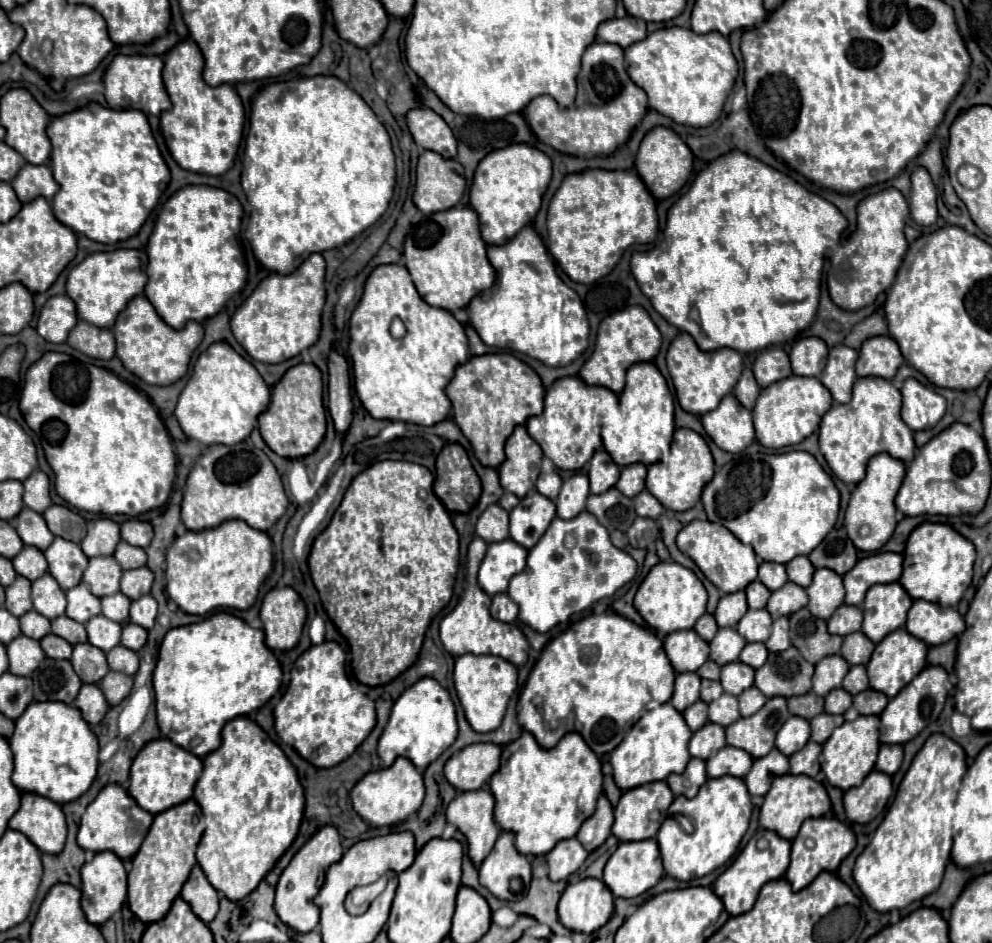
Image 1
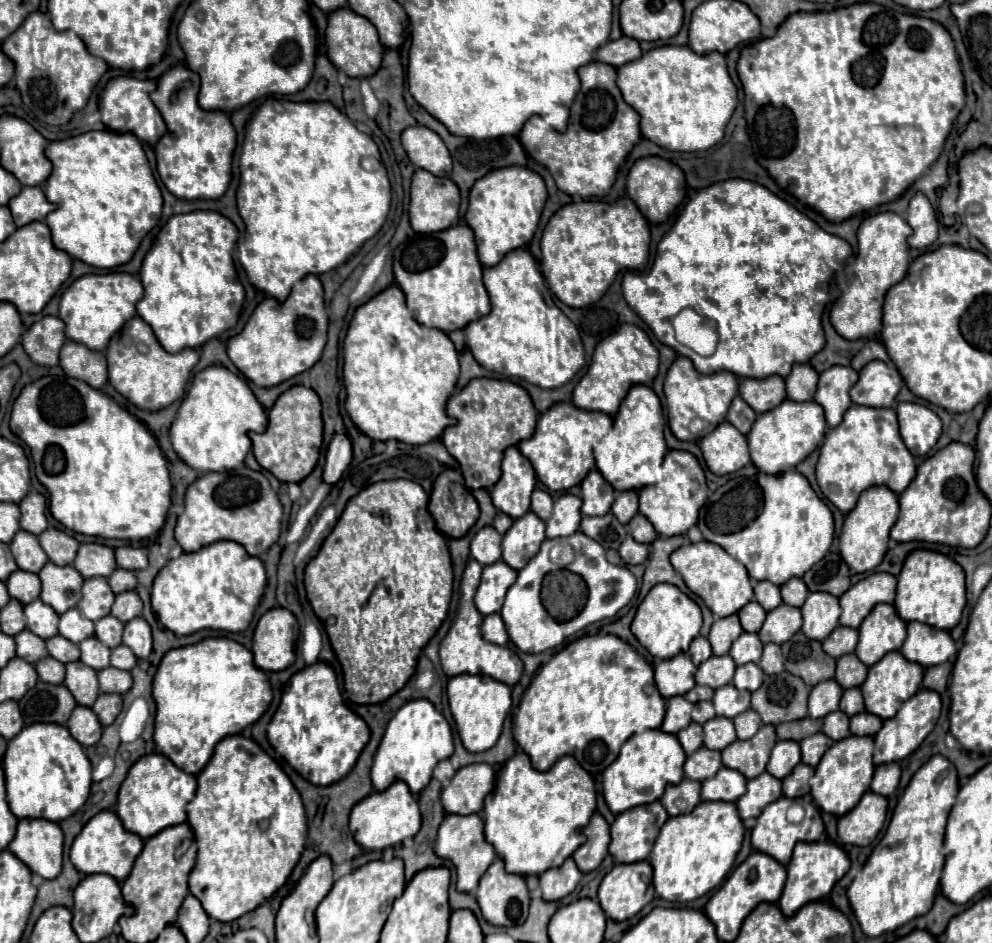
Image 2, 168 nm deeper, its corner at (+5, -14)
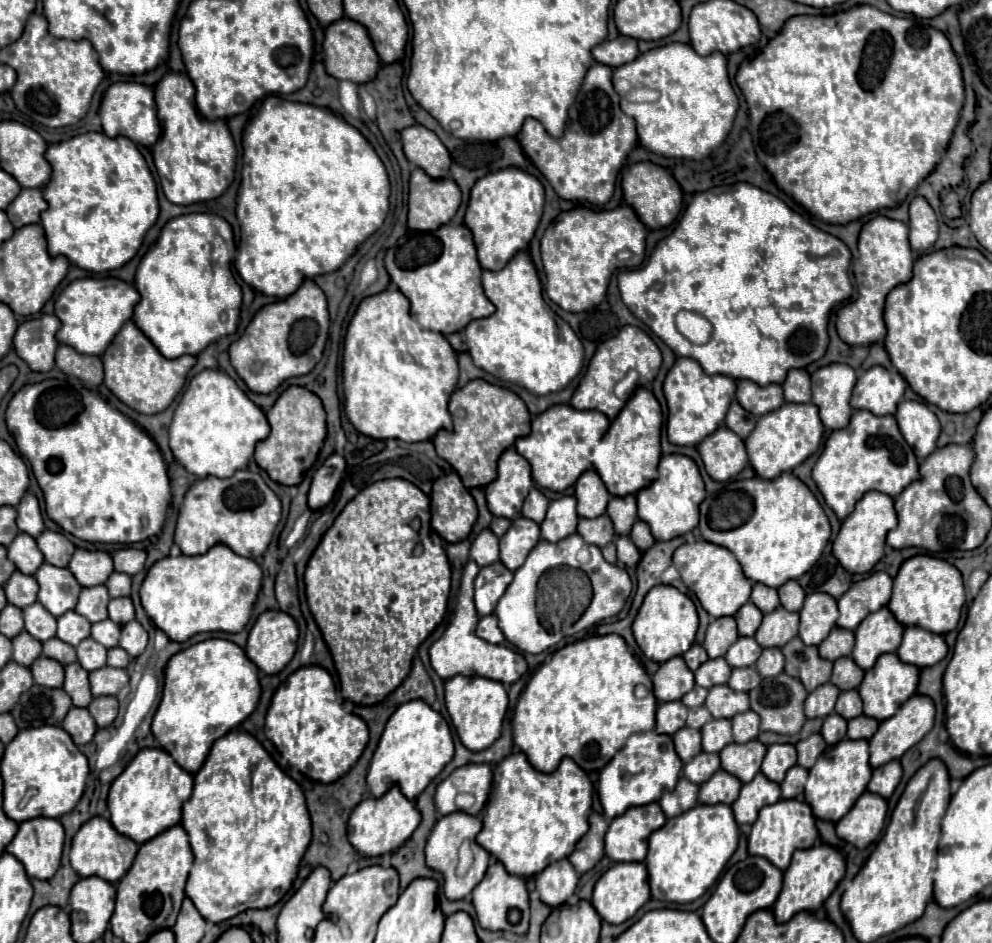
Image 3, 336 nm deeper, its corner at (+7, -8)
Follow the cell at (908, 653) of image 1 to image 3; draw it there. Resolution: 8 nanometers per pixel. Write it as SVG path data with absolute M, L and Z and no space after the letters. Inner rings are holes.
M882 654L876 660L876 664L870 670L866 670L866 676L858 688L864 700L864 714L878 720L886 720L894 716L898 706L902 706L906 698L916 694L916 686L918 686L918 668L914 664L902 662L896 654Z

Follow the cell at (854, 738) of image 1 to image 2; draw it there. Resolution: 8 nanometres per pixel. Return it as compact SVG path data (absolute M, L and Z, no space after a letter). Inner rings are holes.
M848 736L840 742L834 742L828 752L822 756L820 764L816 766L816 774L810 780L812 798L822 812L828 812L836 818L850 812L858 802L860 796L868 790L874 772L874 740L870 736Z

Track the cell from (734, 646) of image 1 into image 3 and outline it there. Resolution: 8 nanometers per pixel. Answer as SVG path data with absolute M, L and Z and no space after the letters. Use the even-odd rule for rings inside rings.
M714 658L714 660L706 660L696 672L696 684L702 688L712 688L718 684L726 684L730 678L732 668L728 666L728 662L724 658Z

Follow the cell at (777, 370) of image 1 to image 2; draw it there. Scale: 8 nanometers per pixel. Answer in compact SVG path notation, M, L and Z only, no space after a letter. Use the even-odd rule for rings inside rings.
M770 376L764 380L744 378L740 382L740 396L756 414L764 414L768 408L776 408L776 404L786 400L784 380L780 376Z

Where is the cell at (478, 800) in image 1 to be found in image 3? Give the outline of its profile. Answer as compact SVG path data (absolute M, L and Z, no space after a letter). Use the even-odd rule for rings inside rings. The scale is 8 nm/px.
M452 812L448 816L440 816L428 836L426 862L430 868L440 870L444 874L444 894L448 900L468 898L474 886L484 878L490 854L480 844L476 844L476 834L480 832L480 828L482 828L480 816L472 816L466 812Z

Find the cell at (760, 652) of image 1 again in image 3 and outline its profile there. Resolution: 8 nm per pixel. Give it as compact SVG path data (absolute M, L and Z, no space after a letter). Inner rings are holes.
M746 666L746 668L734 668L732 670L732 676L728 680L728 686L732 690L738 690L738 692L750 692L754 690L758 684L760 684L760 674L756 672L754 666Z

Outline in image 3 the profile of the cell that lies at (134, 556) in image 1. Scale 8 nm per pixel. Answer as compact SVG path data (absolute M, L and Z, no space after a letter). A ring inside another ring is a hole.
M112 572L106 588L110 592L110 598L118 598L118 596L128 596L130 594L130 576L122 574L122 572Z

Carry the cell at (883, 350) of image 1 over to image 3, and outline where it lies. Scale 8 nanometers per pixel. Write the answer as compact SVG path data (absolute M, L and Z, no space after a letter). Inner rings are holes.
M872 366L860 374L850 404L856 410L870 410L876 416L894 414L904 390L906 380L898 374L898 370Z

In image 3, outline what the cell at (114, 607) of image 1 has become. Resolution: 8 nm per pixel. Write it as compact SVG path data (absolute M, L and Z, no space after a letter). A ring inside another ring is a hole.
M110 618L96 622L92 624L92 638L106 648L114 648L118 646L118 640L120 640L120 626Z

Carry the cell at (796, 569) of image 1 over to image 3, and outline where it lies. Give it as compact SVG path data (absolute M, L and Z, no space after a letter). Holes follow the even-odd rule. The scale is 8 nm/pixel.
M788 580L786 584L782 584L778 588L778 594L780 594L782 606L790 612L798 612L802 608L802 602L804 602L804 596L806 596L802 586L796 580Z

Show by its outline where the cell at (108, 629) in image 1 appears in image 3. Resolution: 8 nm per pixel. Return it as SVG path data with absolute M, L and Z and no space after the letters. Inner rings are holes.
M94 638L82 640L82 642L76 646L76 652L78 652L78 662L80 662L82 668L86 668L88 672L106 666L106 652L108 652L108 650L106 650L100 642L96 642Z

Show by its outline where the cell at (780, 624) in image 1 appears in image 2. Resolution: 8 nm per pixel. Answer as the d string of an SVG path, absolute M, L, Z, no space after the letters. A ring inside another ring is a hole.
M766 644L764 646L764 654L758 662L758 666L762 668L764 674L780 674L784 670L784 662L782 662L782 650L778 644Z

